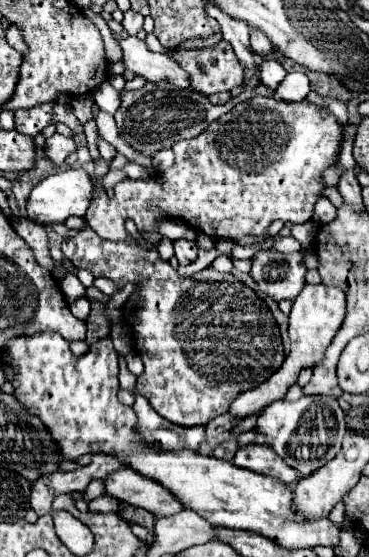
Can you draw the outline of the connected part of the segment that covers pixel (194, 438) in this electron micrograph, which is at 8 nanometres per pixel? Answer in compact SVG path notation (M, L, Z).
M136 394L134 412L140 420L140 424L138 424L140 436L156 448L162 448L162 450L182 450L182 448L198 450L200 442L204 440L204 426L182 428L178 424L172 424L166 418L162 418L146 400L142 400L140 394Z

